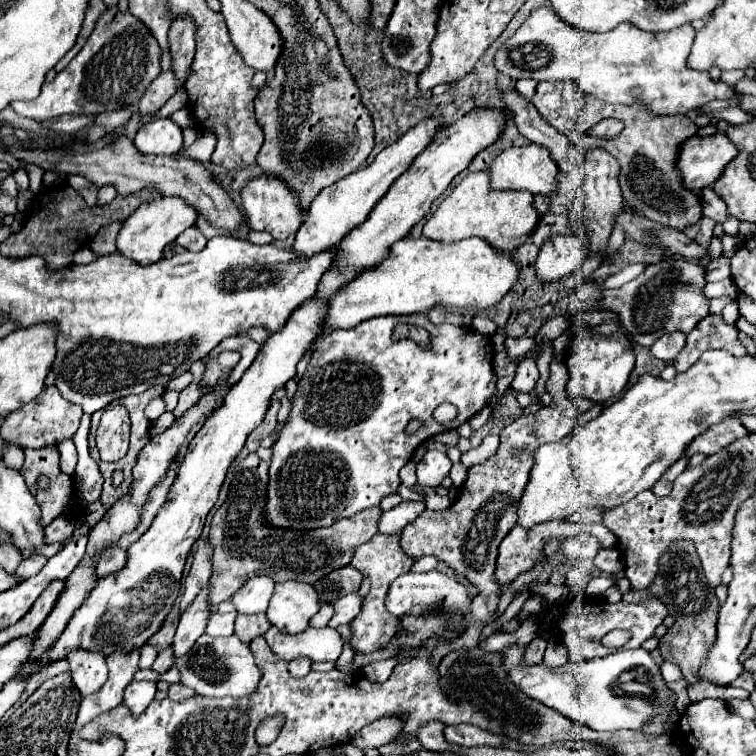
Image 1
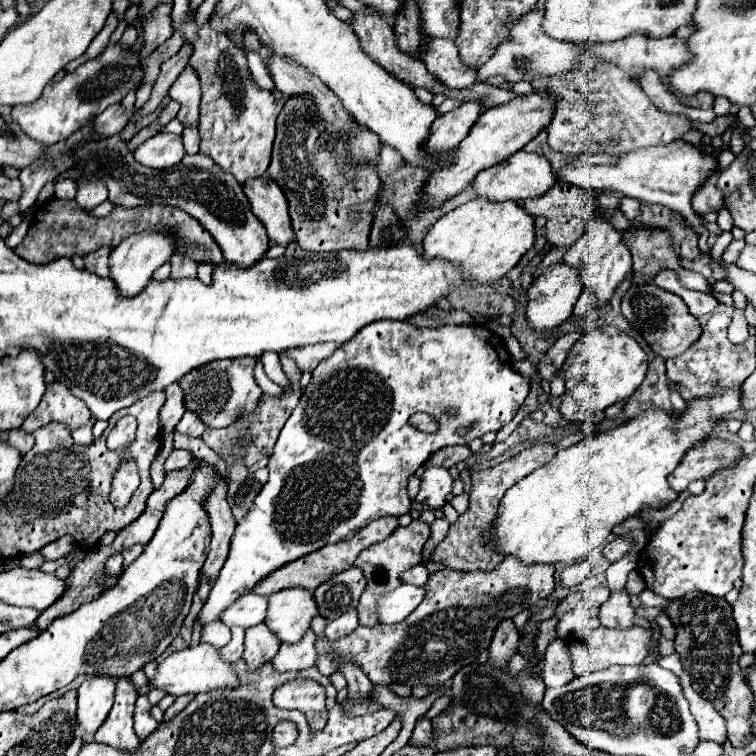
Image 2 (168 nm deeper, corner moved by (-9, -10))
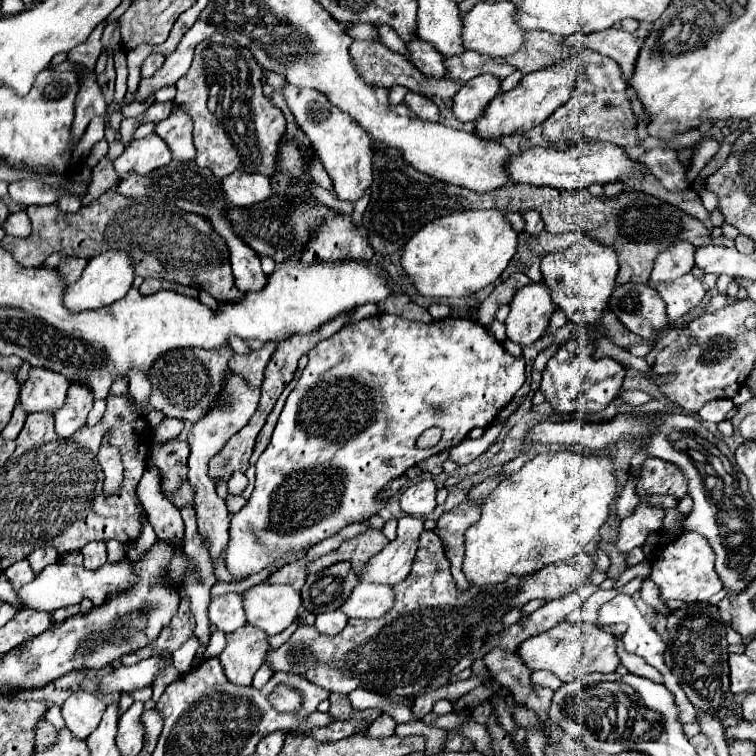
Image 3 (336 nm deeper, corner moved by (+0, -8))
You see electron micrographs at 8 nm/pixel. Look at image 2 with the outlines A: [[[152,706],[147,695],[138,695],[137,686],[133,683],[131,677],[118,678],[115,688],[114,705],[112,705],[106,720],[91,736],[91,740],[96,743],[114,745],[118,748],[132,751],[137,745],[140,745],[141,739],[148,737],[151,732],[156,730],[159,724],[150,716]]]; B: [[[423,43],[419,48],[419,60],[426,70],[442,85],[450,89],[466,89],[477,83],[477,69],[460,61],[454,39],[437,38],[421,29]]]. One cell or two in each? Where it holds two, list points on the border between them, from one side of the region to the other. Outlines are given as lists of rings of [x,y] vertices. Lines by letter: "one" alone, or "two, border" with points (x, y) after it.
A: two, border (138, 695), (132, 712), (132, 726), (141, 738)
B: one

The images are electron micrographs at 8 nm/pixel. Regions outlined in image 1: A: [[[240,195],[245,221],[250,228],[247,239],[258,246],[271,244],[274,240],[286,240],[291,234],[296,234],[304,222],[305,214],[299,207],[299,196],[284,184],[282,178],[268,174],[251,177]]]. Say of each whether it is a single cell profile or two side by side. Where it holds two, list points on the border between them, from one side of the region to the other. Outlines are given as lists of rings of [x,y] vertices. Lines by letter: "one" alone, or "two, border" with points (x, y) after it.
A: two, border (250, 230), (263, 229), (274, 239)

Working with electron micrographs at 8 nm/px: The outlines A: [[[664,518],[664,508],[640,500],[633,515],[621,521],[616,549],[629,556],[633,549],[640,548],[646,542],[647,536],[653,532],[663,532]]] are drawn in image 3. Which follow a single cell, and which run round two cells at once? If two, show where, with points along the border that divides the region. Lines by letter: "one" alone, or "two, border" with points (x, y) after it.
A: one

